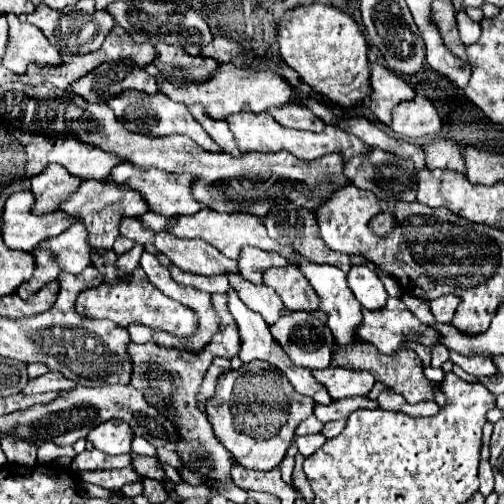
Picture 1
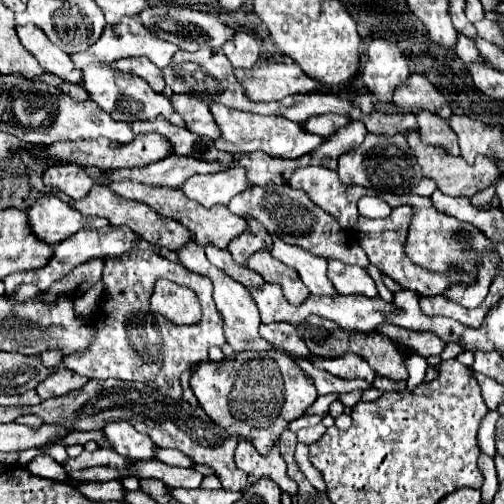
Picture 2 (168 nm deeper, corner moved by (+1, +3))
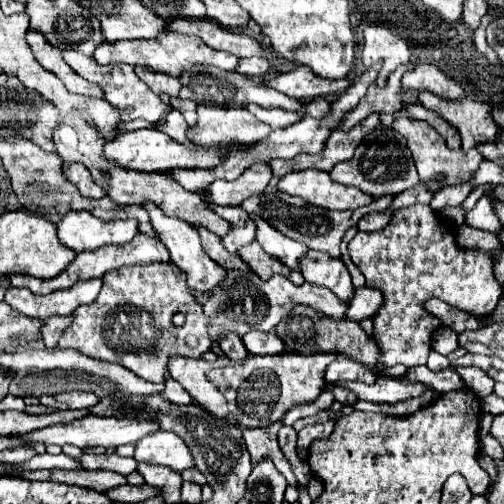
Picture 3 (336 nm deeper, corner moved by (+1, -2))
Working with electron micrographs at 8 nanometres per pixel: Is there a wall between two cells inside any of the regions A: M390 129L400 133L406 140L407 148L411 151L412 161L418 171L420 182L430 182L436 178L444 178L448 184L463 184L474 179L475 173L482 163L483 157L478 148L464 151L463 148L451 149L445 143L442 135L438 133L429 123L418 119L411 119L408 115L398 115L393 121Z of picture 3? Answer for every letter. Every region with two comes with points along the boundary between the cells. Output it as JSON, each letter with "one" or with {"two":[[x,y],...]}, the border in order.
{"A":"one"}

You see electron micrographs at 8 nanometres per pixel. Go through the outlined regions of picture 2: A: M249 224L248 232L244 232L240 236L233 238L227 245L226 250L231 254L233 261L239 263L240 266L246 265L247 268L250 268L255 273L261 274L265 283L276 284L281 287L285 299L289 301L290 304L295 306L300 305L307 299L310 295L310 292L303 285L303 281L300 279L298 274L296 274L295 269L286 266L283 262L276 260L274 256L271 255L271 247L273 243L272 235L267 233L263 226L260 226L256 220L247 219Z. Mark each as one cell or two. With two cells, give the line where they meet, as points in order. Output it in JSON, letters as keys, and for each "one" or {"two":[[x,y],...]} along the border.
{"A":{"two":[[269,251],[266,249],[256,251],[246,261],[246,264]]}}

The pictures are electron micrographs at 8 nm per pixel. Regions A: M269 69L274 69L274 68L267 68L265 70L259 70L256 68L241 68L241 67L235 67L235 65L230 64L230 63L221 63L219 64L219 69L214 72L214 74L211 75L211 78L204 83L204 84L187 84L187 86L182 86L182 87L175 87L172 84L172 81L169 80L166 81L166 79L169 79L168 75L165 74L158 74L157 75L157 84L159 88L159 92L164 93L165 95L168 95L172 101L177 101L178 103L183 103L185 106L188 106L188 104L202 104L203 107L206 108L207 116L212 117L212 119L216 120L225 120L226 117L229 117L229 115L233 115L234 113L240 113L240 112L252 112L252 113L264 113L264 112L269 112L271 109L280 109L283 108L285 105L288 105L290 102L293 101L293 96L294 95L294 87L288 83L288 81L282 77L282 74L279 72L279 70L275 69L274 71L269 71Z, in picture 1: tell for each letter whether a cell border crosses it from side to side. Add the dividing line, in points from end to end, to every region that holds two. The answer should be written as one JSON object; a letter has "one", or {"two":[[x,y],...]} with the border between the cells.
{"A":"one"}

